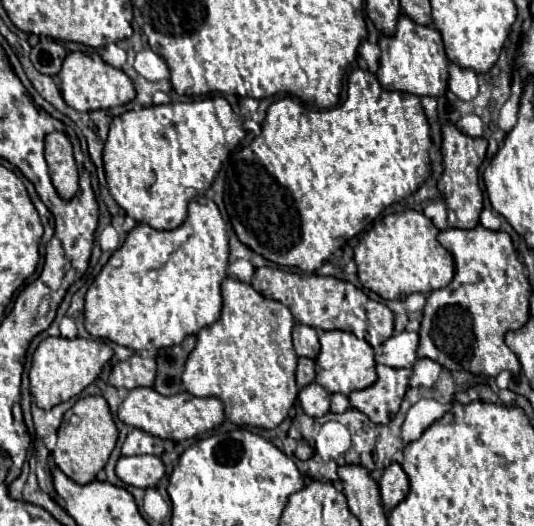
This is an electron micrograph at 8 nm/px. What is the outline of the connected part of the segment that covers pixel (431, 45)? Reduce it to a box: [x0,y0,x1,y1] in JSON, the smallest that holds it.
[377,17,449,97]

